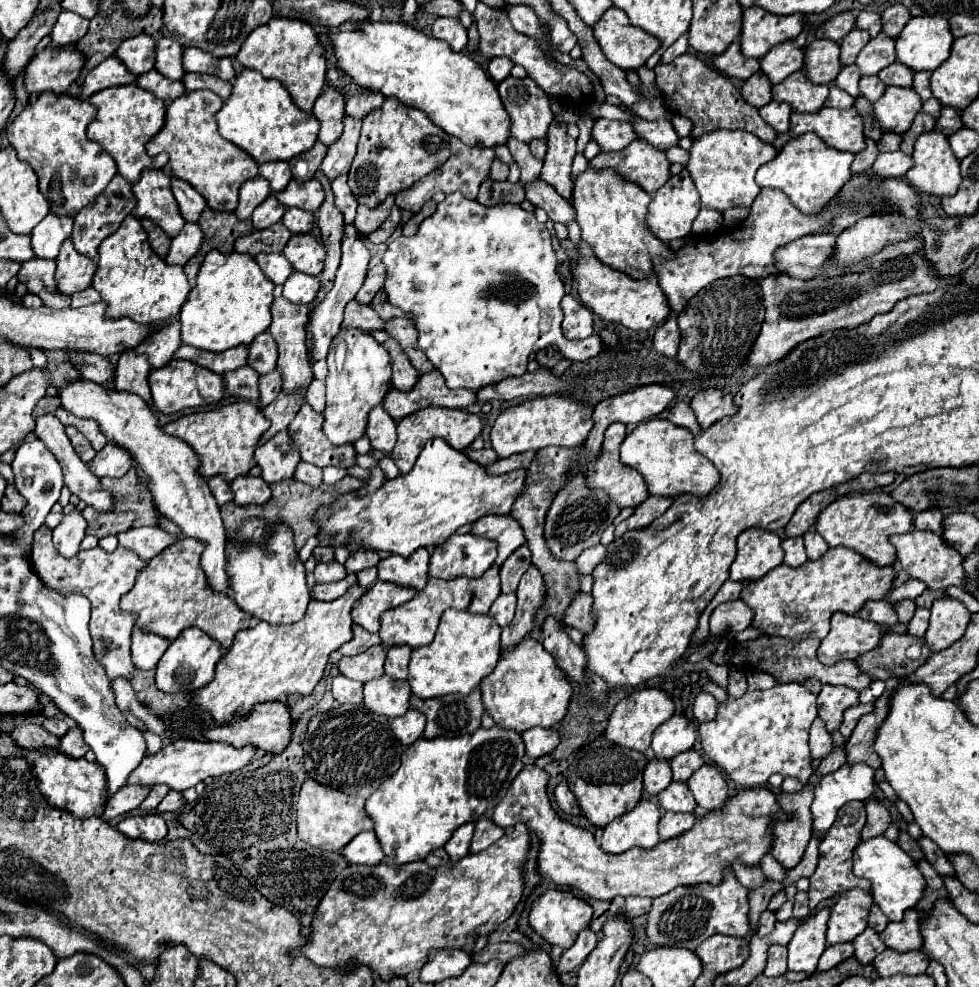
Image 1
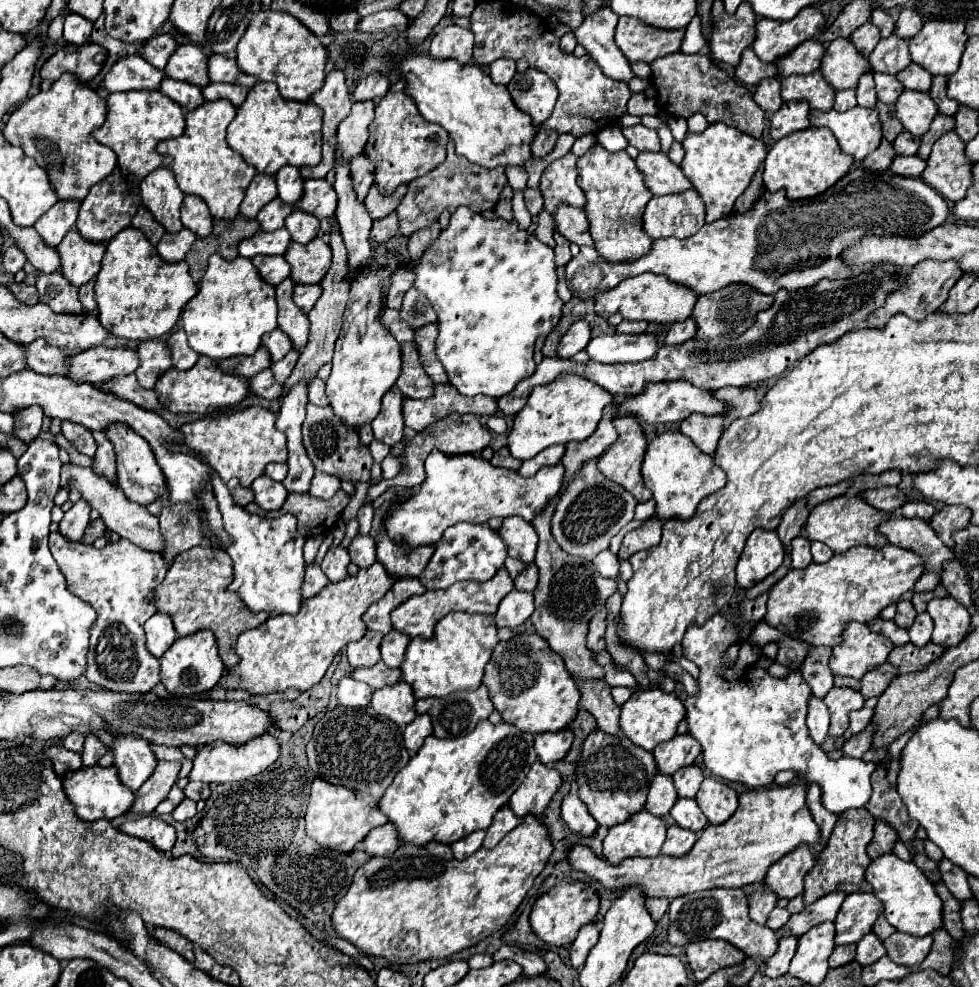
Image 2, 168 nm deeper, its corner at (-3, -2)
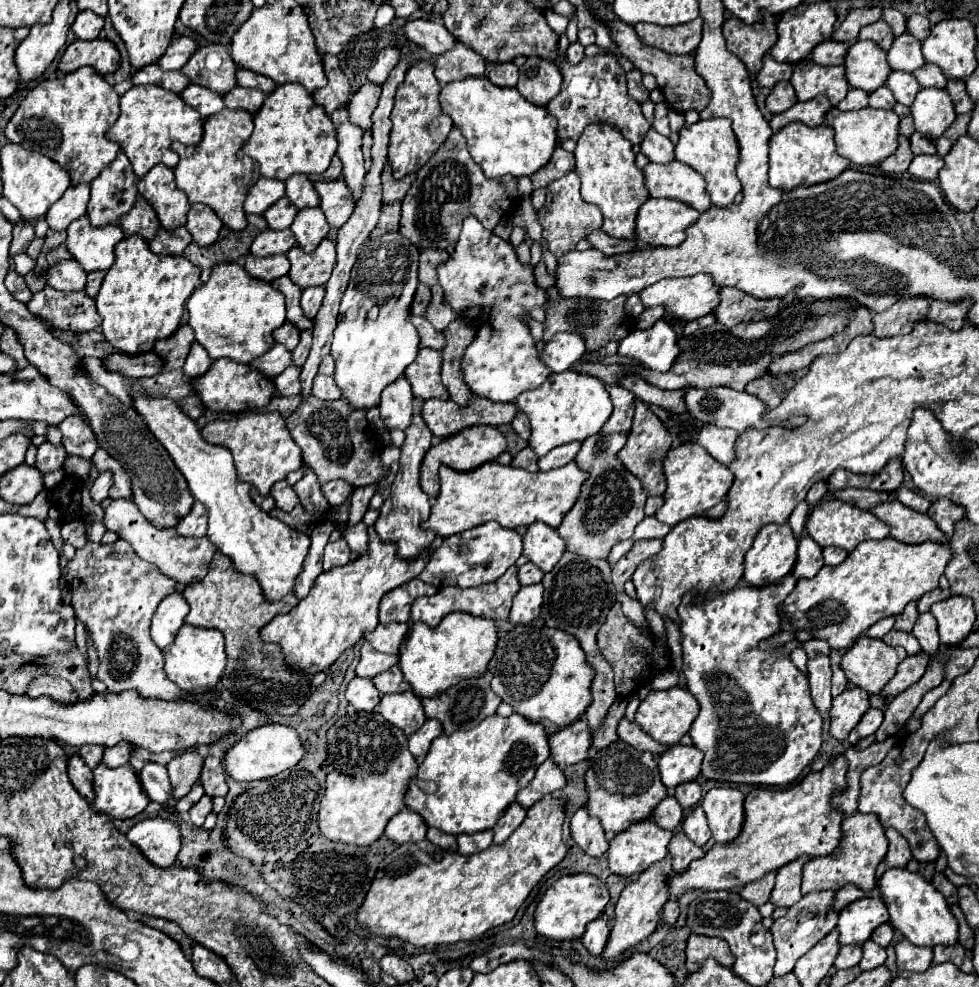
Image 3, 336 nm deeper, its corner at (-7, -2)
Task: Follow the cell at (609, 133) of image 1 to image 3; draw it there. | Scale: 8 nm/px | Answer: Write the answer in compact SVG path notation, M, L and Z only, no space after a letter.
M654 128L648 132L648 136L644 138L642 146L642 154L656 164L668 164L674 160L674 144L670 142L668 136L658 134Z

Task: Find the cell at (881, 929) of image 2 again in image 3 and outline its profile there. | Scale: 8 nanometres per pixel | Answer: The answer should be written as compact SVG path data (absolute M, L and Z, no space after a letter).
M882 924L882 926L878 926L878 928L874 930L874 934L872 934L872 940L874 940L876 944L880 944L882 948L886 948L886 946L890 944L892 936L894 936L894 930L892 930L892 926L888 926L888 924Z

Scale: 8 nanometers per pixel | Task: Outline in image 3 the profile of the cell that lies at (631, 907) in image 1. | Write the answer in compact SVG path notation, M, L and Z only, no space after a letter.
M668 900L668 902L664 904L662 916L664 916L666 922L672 926L672 924L678 920L678 916L680 916L680 906L678 906L678 902L676 902L676 900Z

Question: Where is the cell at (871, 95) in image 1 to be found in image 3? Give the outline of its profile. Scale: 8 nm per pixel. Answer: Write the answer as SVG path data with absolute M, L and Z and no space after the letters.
M892 72L886 86L894 92L896 100L904 106L912 106L912 100L916 98L916 92L922 90L922 86L914 78L914 74L908 74L908 72Z

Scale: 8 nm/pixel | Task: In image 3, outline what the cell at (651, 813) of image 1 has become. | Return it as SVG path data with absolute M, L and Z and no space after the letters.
M652 820L632 824L610 840L606 854L610 870L624 878L644 872L652 862L658 862L668 854L672 836L672 832L658 828Z

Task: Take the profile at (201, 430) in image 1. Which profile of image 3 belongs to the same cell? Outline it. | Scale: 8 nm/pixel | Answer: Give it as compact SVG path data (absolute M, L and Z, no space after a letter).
M252 412L236 420L214 420L202 428L202 438L212 444L226 446L234 456L238 478L254 484L262 496L270 494L274 482L286 480L290 472L302 466L302 452L278 412Z

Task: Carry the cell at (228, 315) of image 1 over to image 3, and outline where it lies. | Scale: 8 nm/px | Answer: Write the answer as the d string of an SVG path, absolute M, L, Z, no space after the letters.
M218 264L210 280L194 290L188 304L188 324L212 360L230 358L240 364L250 364L268 348L272 348L272 332L280 328L286 320L284 294L268 282L252 278L238 264Z

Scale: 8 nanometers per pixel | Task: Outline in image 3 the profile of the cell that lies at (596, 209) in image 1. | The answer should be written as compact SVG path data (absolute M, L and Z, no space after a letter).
M590 124L574 150L576 158L576 174L582 180L582 200L596 204L604 214L602 230L614 238L632 240L634 236L634 220L638 208L650 198L644 186L644 172L634 164L632 144L622 136L618 128L610 124Z

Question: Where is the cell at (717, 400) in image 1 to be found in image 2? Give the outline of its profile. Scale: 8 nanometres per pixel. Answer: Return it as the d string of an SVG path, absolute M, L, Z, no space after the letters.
M726 386L726 388L716 390L712 396L716 396L716 400L724 400L724 404L728 404L728 412L724 412L726 420L746 418L758 410L758 398L752 388Z

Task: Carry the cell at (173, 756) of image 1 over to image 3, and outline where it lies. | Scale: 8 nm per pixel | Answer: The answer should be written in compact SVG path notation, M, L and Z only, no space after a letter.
M266 724L252 732L248 732L226 756L224 770L228 776L232 776L236 782L248 782L248 780L266 780L274 778L276 774L294 768L302 758L306 756L304 742L300 740L298 732L290 726L282 724Z

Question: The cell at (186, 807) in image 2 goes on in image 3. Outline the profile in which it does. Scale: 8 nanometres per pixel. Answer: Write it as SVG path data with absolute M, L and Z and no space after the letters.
M204 796L198 804L194 804L192 808L190 808L190 820L192 820L192 824L196 824L196 826L202 826L204 824L204 820L206 820L206 816L212 812L212 798L210 796Z

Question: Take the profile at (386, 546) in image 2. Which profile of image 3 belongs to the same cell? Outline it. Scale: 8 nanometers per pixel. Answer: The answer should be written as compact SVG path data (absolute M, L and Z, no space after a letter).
M416 402L414 406L414 414L412 414L412 424L404 430L406 438L402 444L402 456L400 456L400 470L394 478L392 484L392 492L386 498L384 506L380 508L380 518L376 522L376 532L384 542L396 542L398 544L398 556L400 558L414 558L420 552L428 550L432 546L434 540L434 532L428 530L424 532L420 528L420 520L428 520L430 516L430 496L420 488L420 464L424 460L424 452L428 452L428 448L432 446L432 432L428 430L428 426L422 420L422 412L420 412L420 402Z

